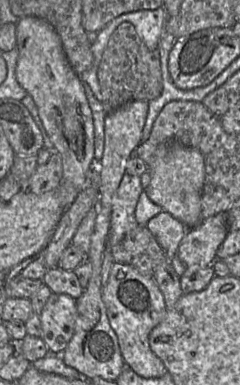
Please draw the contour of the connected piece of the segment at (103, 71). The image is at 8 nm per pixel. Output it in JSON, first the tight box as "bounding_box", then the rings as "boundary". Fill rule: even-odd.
{"bounding_box":[97,22,163,114],"boundary":[[[122,22],[110,36],[98,65],[97,77],[106,114],[134,100],[153,100],[163,90],[160,53],[149,50],[142,42],[134,25]]]}

